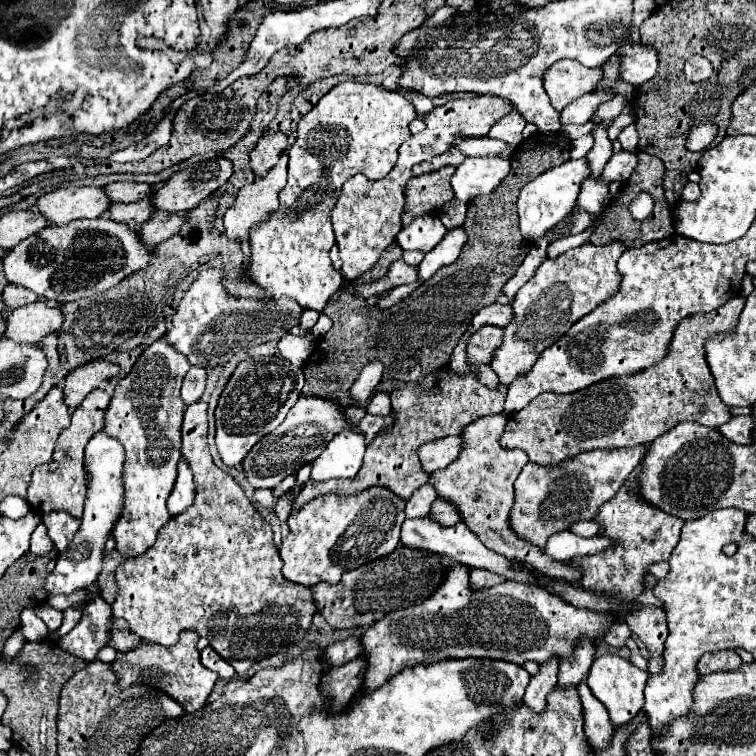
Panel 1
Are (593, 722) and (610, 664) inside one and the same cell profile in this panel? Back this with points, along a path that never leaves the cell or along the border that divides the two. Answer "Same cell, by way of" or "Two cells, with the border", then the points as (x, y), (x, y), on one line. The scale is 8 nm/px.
Two cells, with the border (585, 682), (590, 687), (592, 695), (604, 705), (605, 710), (608, 710), (609, 718), (617, 728)

